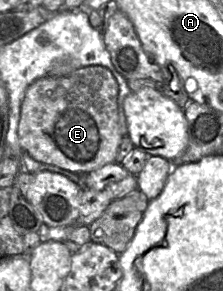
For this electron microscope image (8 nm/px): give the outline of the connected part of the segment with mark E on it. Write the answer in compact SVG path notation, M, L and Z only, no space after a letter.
M87 66L66 76L46 75L28 86L21 104L18 140L22 151L34 160L58 166L76 174L88 174L114 163L122 140L118 117L119 86L110 70Z

